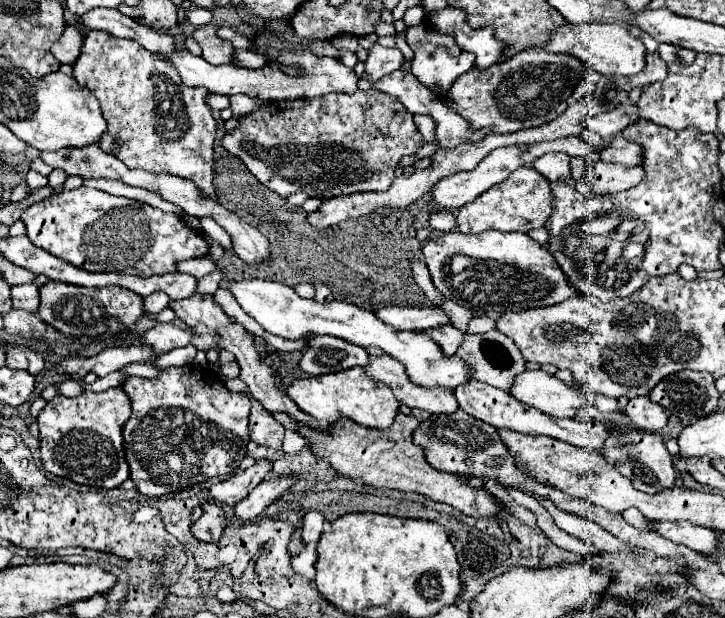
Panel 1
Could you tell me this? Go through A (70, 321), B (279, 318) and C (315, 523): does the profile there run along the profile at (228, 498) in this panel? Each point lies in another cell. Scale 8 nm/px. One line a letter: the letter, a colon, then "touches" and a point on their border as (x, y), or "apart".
A: apart
B: apart
C: apart

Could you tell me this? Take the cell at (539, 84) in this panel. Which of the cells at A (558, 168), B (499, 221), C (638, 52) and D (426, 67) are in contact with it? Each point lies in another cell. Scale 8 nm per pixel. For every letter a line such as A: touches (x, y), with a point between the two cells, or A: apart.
A: apart
B: apart
C: touches (568, 54)
D: touches (455, 79)

